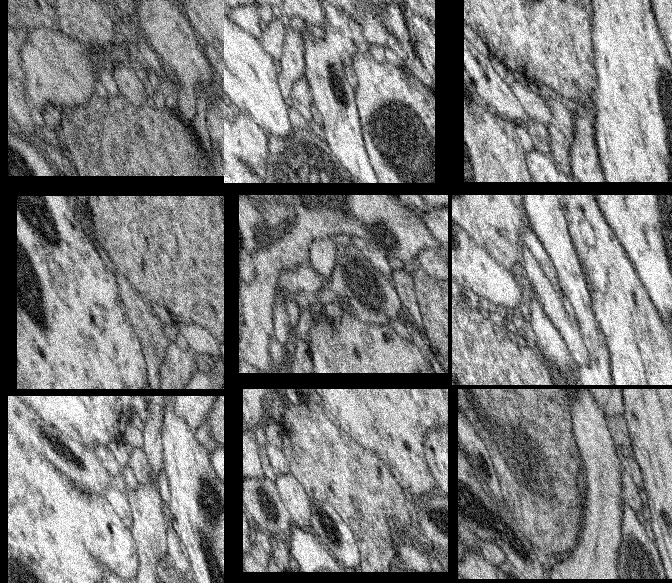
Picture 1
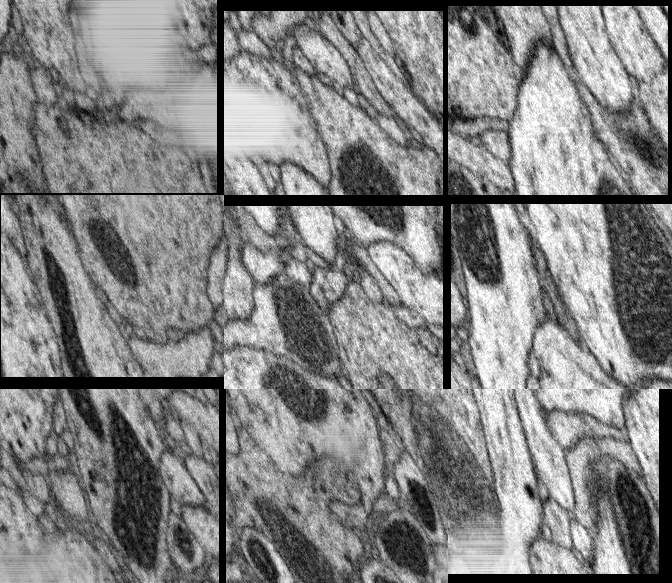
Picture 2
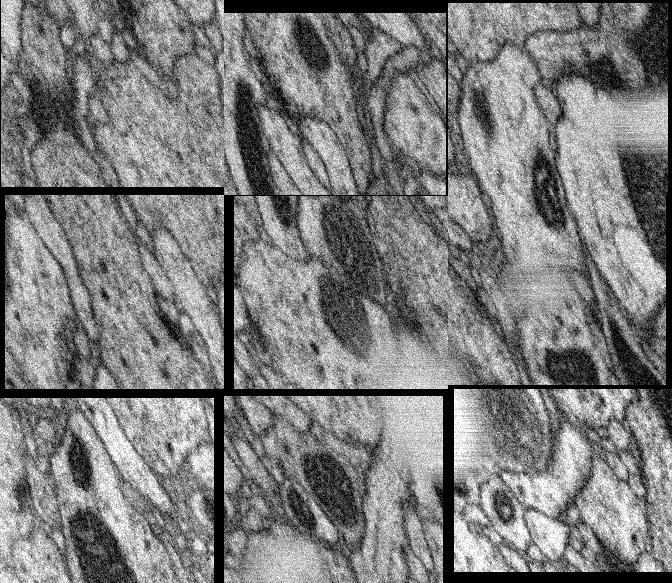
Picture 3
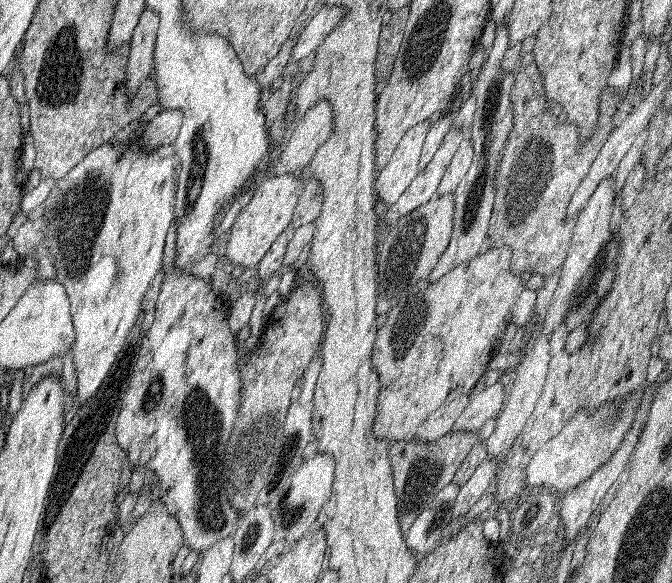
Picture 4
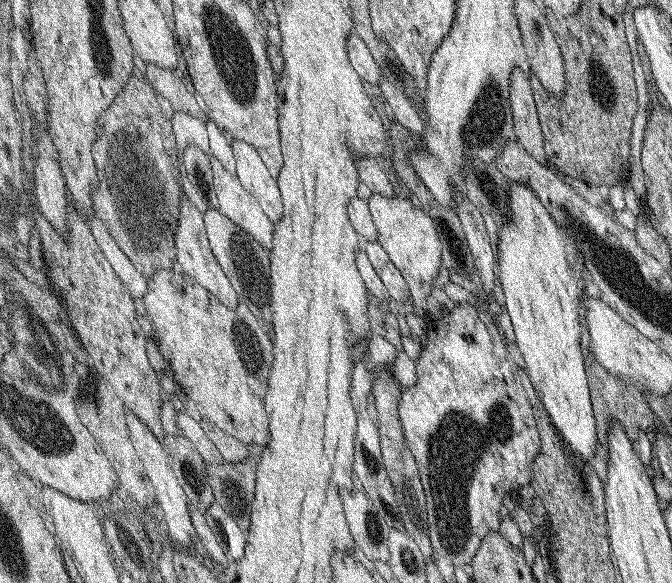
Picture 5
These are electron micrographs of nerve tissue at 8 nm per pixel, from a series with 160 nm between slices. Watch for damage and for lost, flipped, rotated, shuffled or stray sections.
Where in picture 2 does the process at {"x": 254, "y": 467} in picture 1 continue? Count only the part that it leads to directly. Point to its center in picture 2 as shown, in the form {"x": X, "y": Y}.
{"x": 184, "y": 490}

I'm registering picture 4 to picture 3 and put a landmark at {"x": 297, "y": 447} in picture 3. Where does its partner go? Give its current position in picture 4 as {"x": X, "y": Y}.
{"x": 440, "y": 459}

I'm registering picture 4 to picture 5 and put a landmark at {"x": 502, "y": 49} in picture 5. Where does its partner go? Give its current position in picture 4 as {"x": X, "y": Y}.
{"x": 170, "y": 18}

